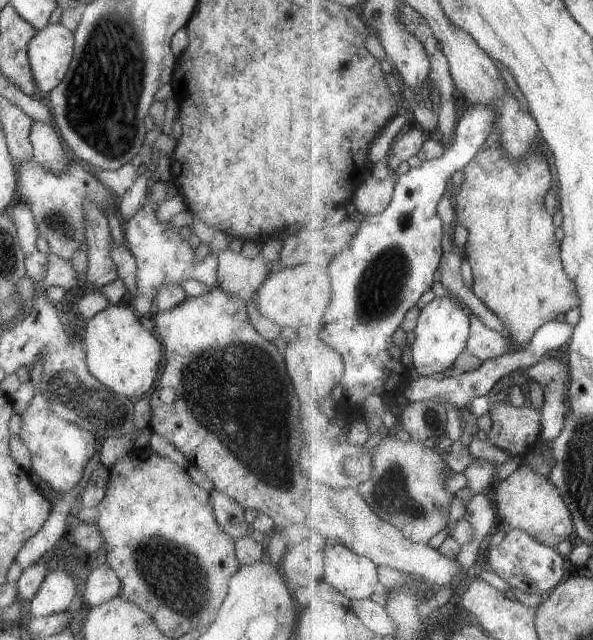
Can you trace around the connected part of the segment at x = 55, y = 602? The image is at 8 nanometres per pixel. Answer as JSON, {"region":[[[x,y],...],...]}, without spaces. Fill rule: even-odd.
{"region":[[[53,567],[44,578],[38,593],[30,599],[32,616],[46,616],[67,611],[77,594],[77,581],[68,571]]]}

